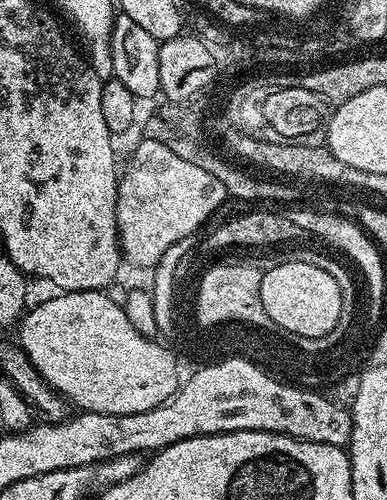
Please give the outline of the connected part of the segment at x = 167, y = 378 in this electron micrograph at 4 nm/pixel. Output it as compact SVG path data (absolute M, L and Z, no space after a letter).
M70 291L56 293L53 299L40 303L32 312L19 320L18 346L26 352L40 374L64 396L84 411L97 411L107 415L142 413L146 409L161 407L182 386L182 374L176 359L155 338L146 336L128 319L119 302L98 291Z

